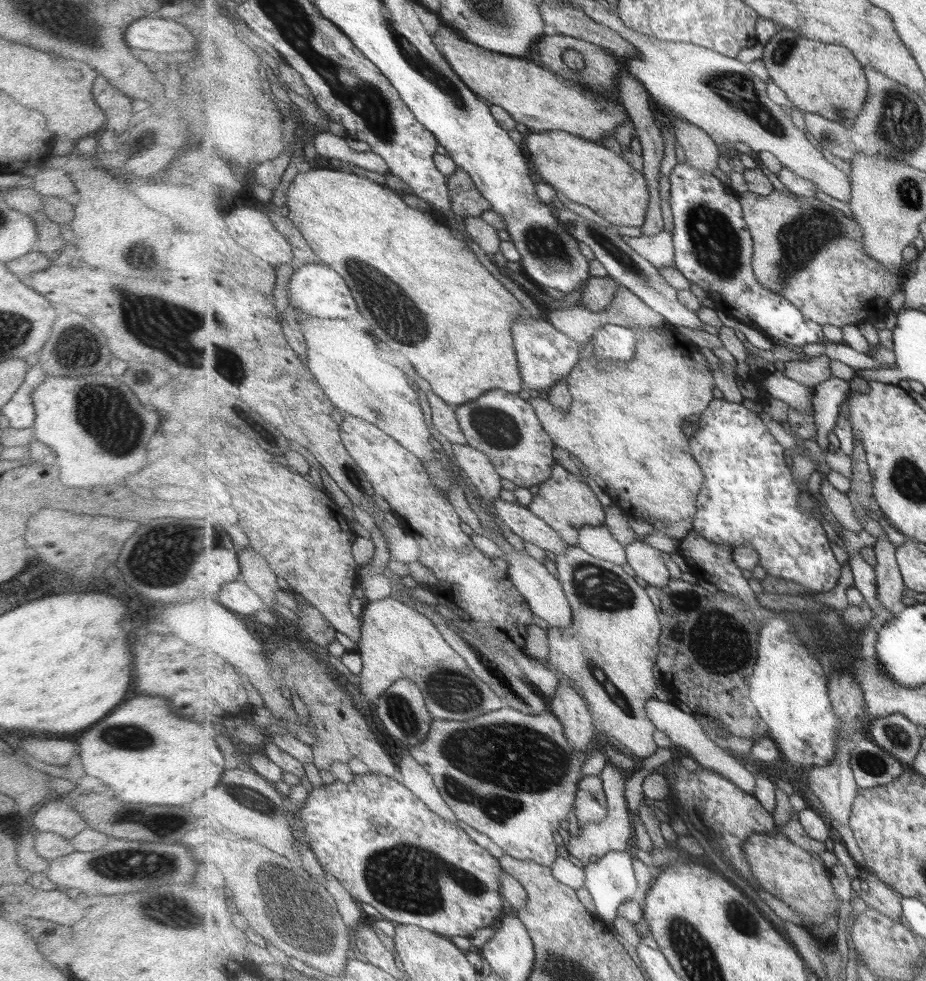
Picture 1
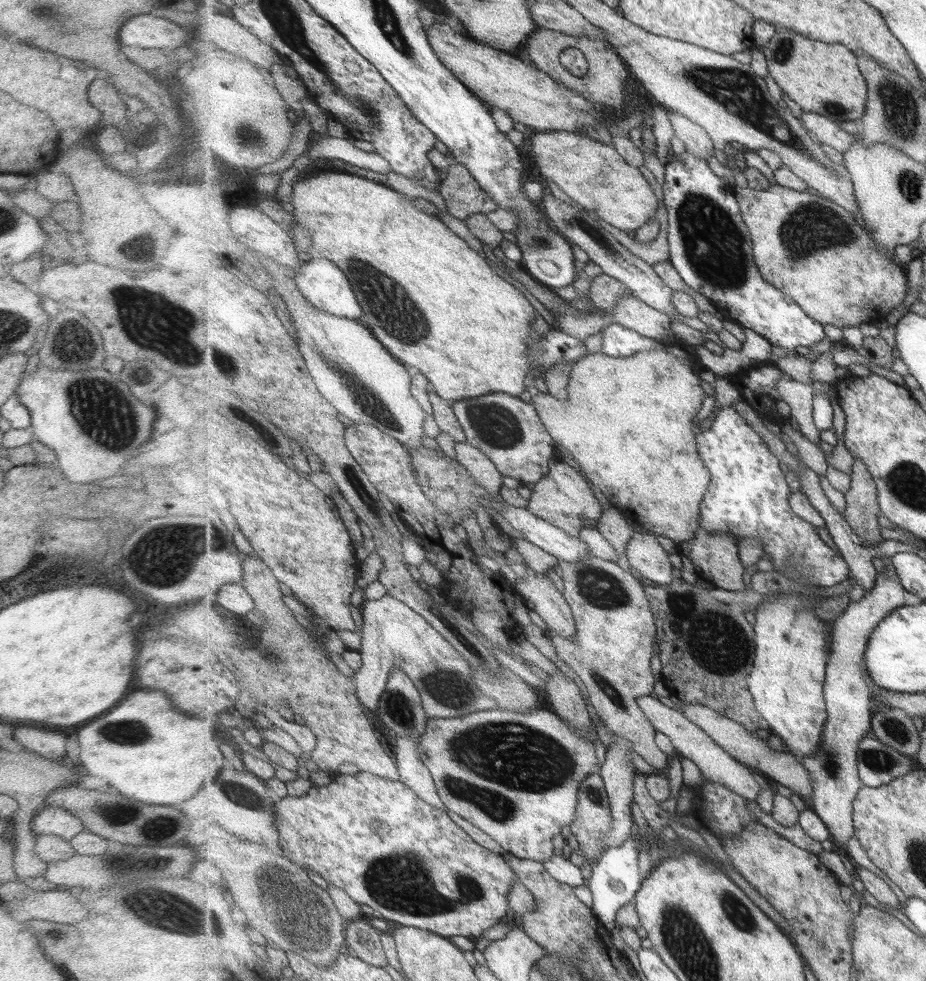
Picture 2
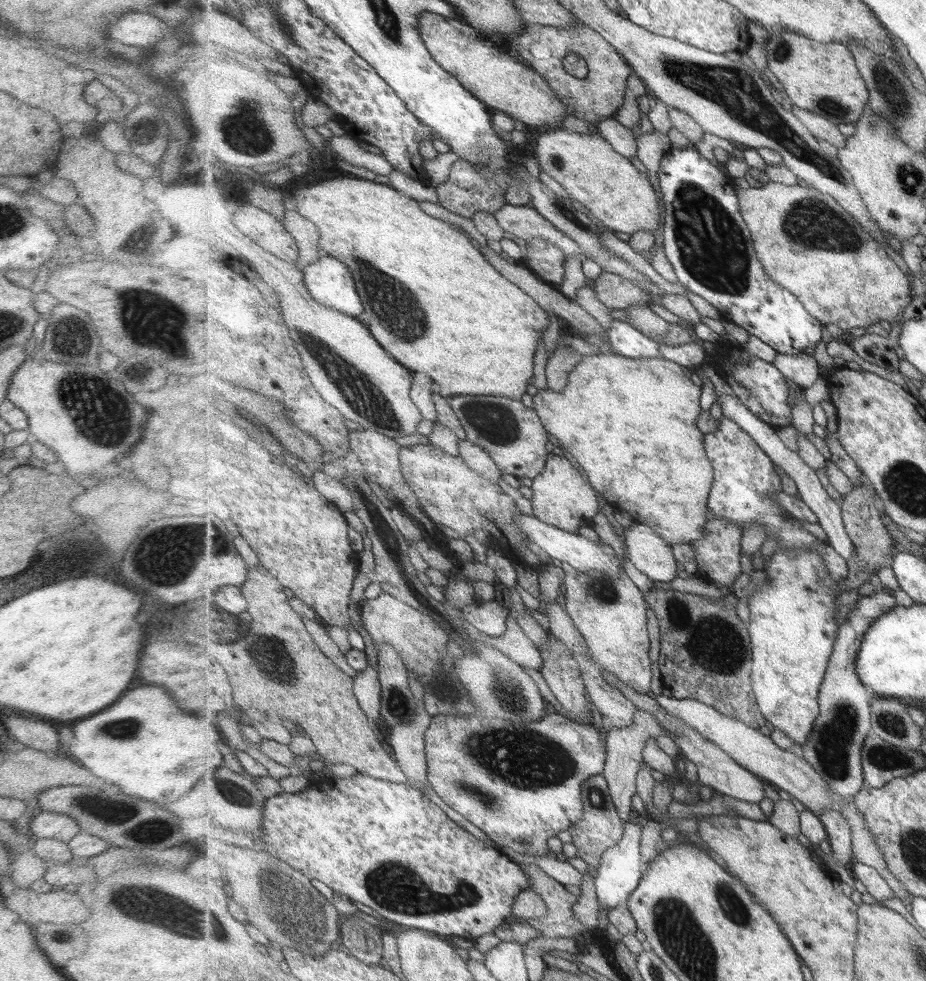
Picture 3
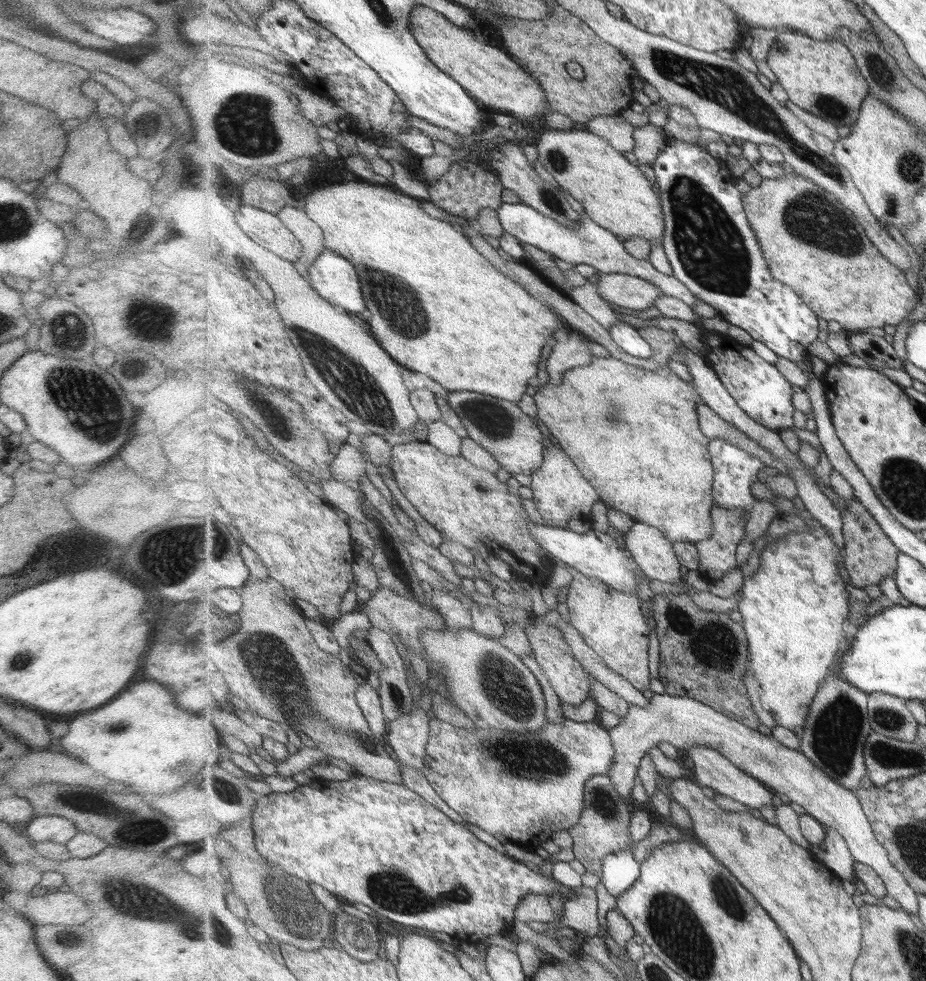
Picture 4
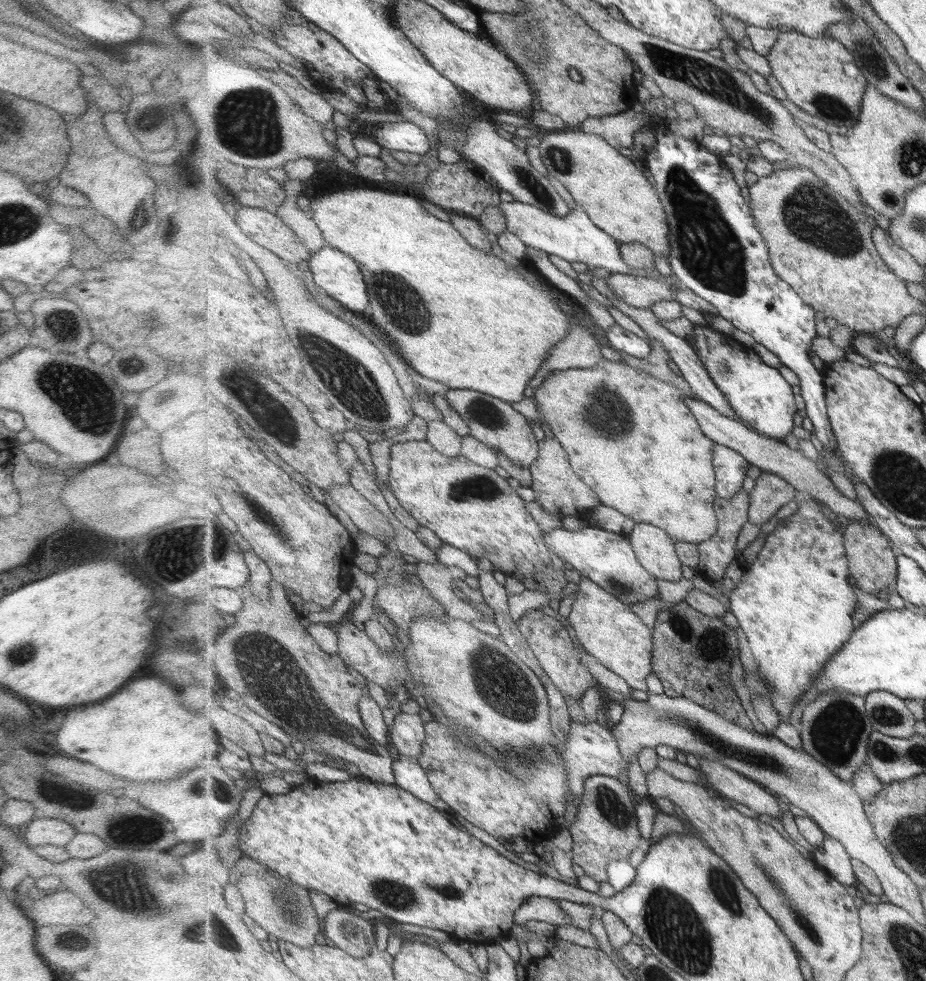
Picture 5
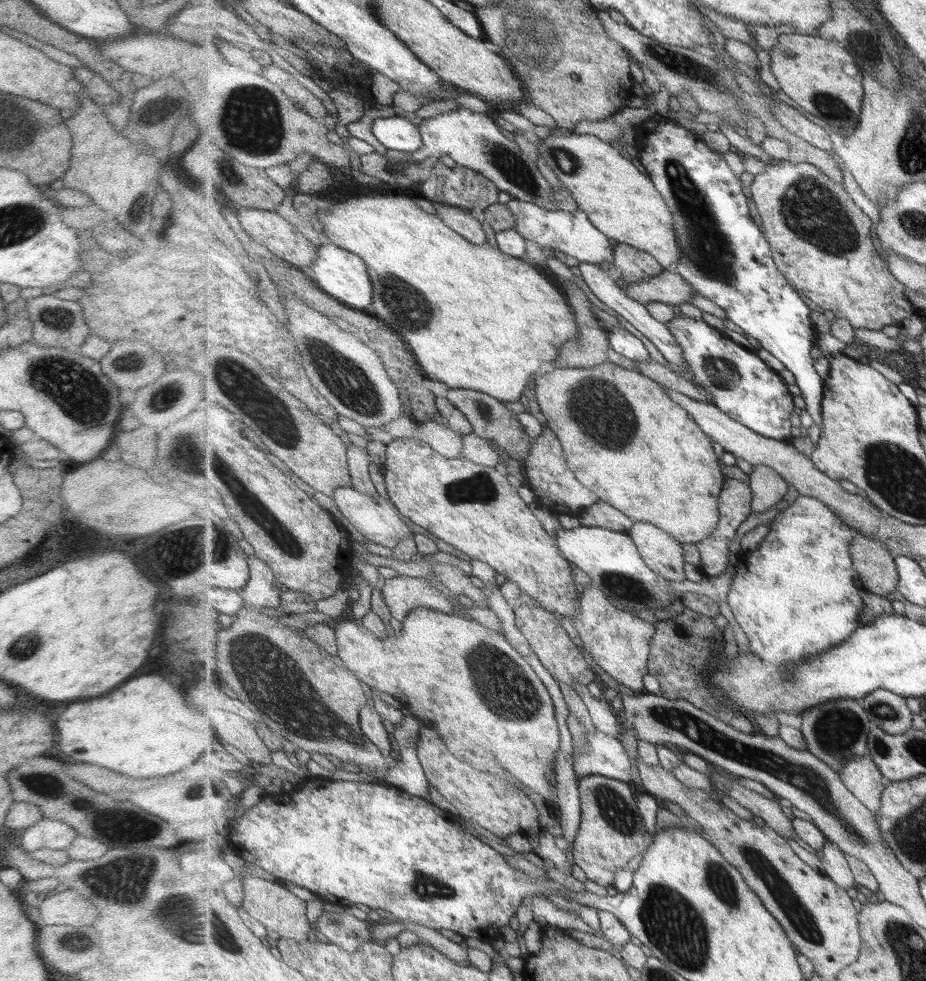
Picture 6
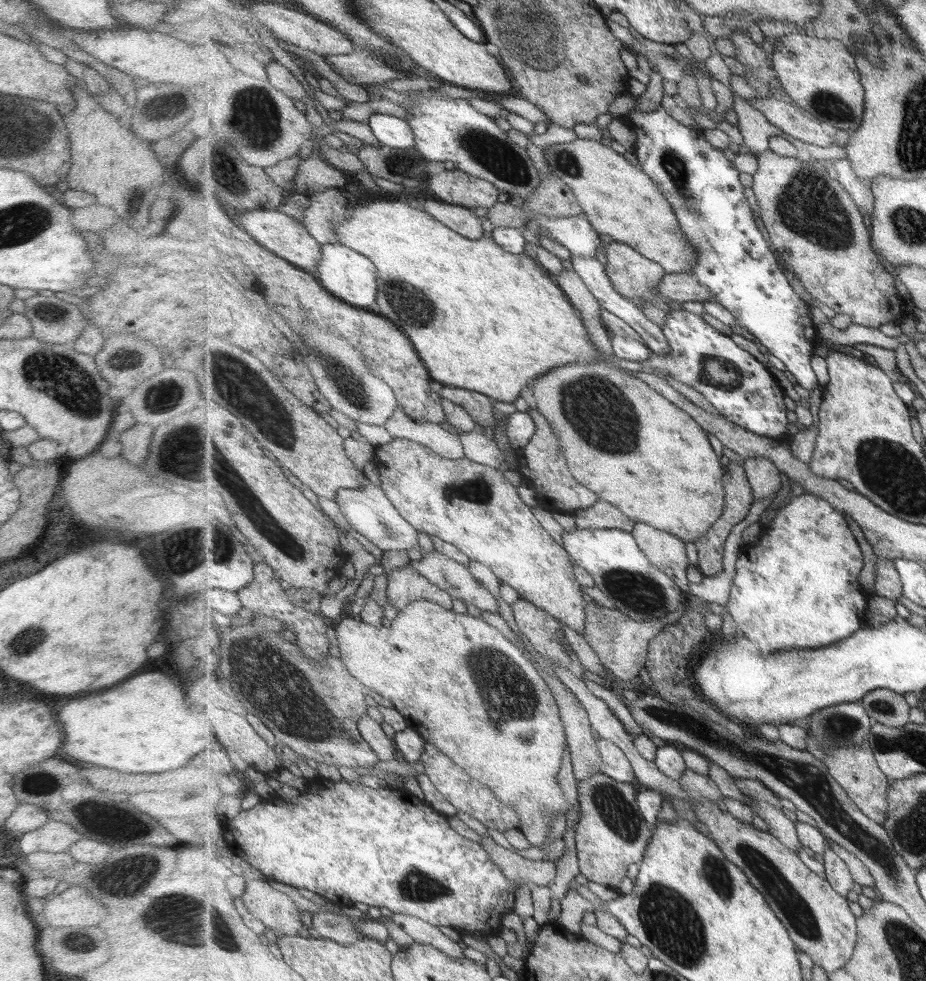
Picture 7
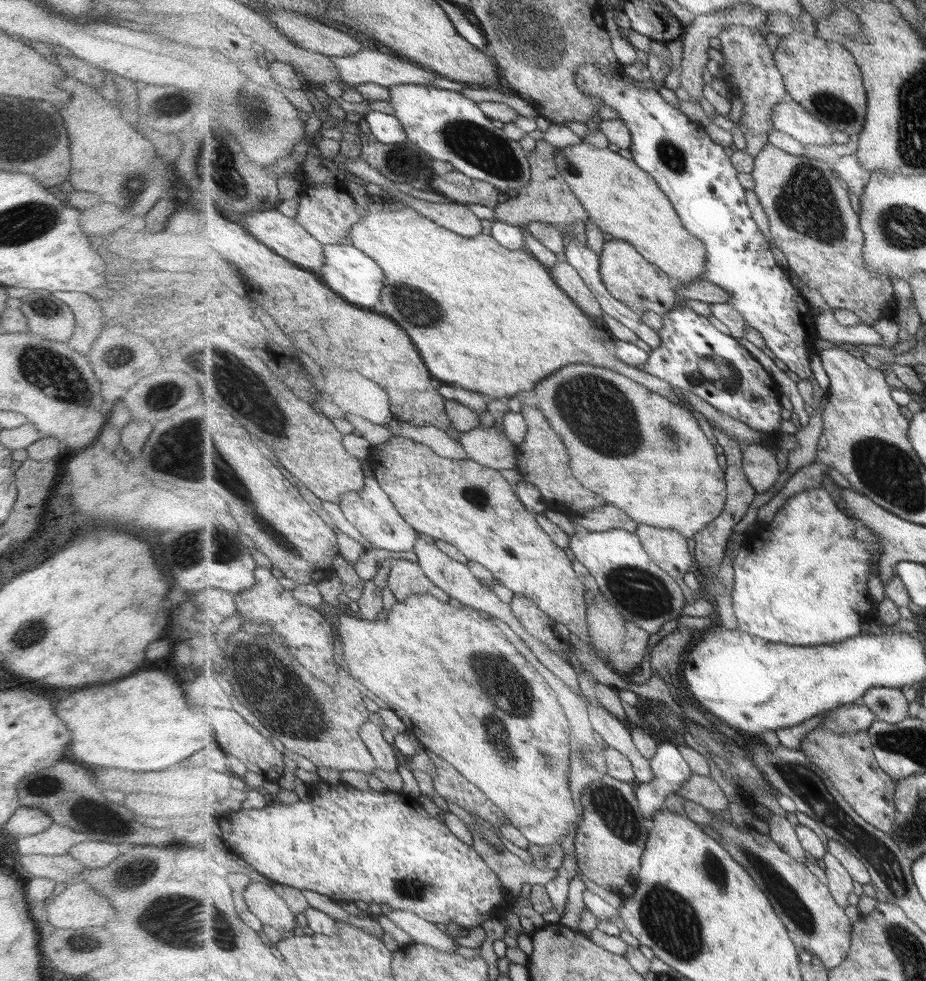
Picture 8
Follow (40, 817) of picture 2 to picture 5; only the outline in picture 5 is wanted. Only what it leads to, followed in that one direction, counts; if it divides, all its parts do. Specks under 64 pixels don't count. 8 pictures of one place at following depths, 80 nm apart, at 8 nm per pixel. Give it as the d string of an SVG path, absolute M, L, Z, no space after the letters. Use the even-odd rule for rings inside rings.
M34 818L27 824L23 839L32 848L45 844L64 847L75 833L76 830L64 820Z

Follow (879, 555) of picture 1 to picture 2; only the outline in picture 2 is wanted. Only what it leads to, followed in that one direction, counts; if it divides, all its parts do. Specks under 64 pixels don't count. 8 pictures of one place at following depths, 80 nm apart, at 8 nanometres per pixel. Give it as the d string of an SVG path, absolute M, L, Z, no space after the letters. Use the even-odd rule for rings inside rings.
M892 557L881 558L887 571L879 574L875 586L859 600L848 606L832 626L832 653L827 665L824 682L824 699L827 707L821 747L815 756L802 757L801 762L811 772L813 782L813 811L827 824L832 834L835 850L846 854L848 842L855 838L854 802L864 786L859 774L859 743L872 730L874 686L868 679L865 651L870 636L879 623L895 609L905 606L905 588L900 582Z

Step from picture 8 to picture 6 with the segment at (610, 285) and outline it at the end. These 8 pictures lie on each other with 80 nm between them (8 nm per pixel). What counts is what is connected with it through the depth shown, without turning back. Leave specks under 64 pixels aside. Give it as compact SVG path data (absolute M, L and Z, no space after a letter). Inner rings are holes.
M623 243L614 244L614 260L615 268L619 268L621 273L620 278L627 285L659 277L665 271L654 256Z

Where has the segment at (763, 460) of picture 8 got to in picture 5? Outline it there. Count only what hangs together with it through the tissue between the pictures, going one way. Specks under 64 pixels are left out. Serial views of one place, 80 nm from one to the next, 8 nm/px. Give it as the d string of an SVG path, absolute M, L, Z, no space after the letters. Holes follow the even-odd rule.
M762 471L750 493L750 522L765 524L771 516L797 496L797 489L776 473Z

